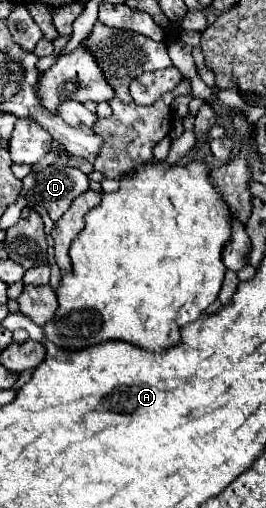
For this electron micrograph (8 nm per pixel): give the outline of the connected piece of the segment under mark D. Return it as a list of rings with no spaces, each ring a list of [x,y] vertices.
[[[58,159],[58,161],[50,163],[48,167],[40,169],[40,171],[30,171],[22,179],[22,191],[18,195],[16,205],[18,207],[24,207],[24,205],[30,205],[30,207],[40,205],[40,207],[46,209],[46,213],[50,215],[52,221],[58,221],[68,211],[68,207],[72,205],[72,201],[78,195],[82,195],[86,189],[88,189],[88,177],[78,167],[72,167],[68,163],[68,159]]]

